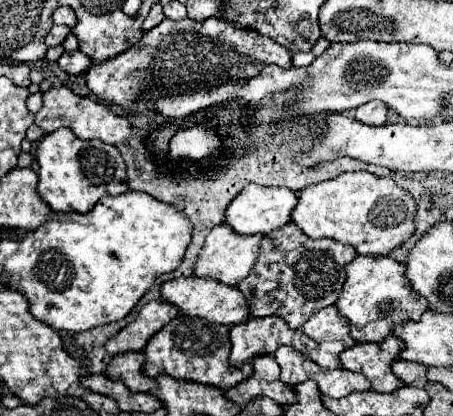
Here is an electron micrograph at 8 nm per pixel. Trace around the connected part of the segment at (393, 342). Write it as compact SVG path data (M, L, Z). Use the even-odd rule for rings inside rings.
M388 336L384 344L354 344L340 354L340 362L342 368L364 374L370 380L372 390L394 392L402 386L402 380L392 374L390 366L398 358L400 350L402 340Z

